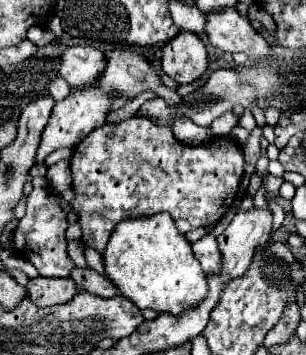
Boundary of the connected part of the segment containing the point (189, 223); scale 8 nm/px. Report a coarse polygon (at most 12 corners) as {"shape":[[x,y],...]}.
{"shape":[[133,116],[75,148],[71,210],[103,252],[165,210],[183,234],[237,198],[243,152]]}

